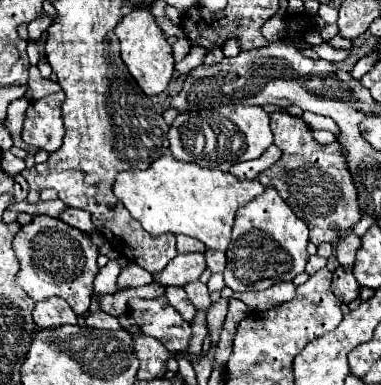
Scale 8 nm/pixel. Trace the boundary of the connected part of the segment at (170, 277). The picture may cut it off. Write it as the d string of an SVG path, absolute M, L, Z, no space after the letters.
M189 252L175 256L159 274L153 276L161 286L185 286L187 282L199 280L205 270L205 254Z

